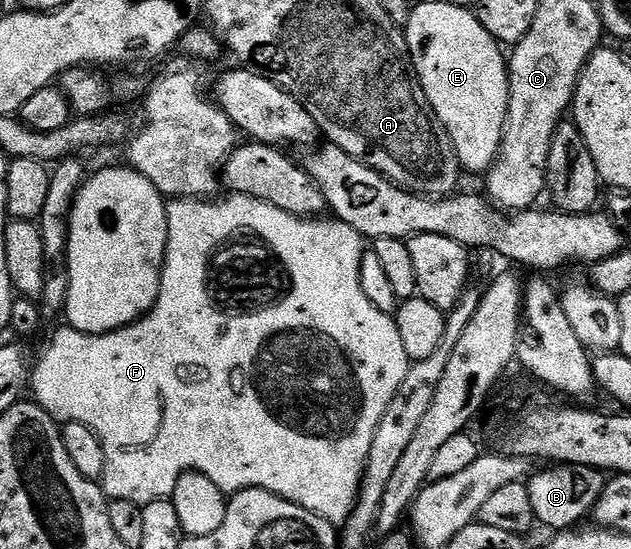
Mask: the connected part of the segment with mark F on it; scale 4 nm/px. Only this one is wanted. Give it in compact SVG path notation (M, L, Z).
M228 193L228 194L227 194L227 195L226 195L226 197L227 197L227 198L223 198L223 197L220 197L220 198L219 198L219 199L218 199L218 200L204 200L204 199L201 199L201 198L177 198L177 199L174 199L174 200L171 200L171 201L168 201L168 202L167 202L167 251L166 251L166 252L165 252L165 256L164 256L164 257L163 257L163 271L162 271L162 272L161 272L161 288L160 288L160 289L159 289L159 295L158 295L158 296L157 296L157 300L156 300L156 301L155 301L155 303L154 303L154 304L153 304L153 308L152 308L152 309L151 309L151 312L150 312L150 314L146 314L146 316L145 316L145 317L144 317L144 318L138 318L138 320L137 320L137 321L135 321L135 322L134 322L134 323L133 323L133 324L129 324L129 325L128 325L128 326L126 326L126 327L125 327L125 328L121 328L121 329L120 329L120 330L114 330L114 331L113 331L113 332L109 332L109 333L108 333L108 334L86 334L86 333L85 333L85 332L77 332L77 331L76 331L76 330L75 330L75 329L73 329L73 327L72 327L72 326L68 326L68 325L66 325L66 324L63 324L63 325L60 325L60 326L61 326L61 328L60 328L60 330L59 330L59 331L57 331L57 332L56 332L56 334L55 334L55 335L53 335L53 336L52 336L52 338L51 338L51 347L49 347L49 348L48 348L48 350L47 350L47 351L45 351L45 352L44 352L44 354L43 354L43 355L41 355L41 356L40 356L40 358L39 358L39 363L37 363L37 364L36 364L36 366L35 366L35 363L34 363L34 366L33 366L33 398L34 398L34 401L36 401L36 402L38 402L38 403L39 403L39 407L41 407L41 408L42 408L42 409L43 409L43 410L44 410L44 411L45 411L45 412L49 412L49 416L50 416L50 417L51 417L51 418L54 418L54 419L55 419L55 421L56 421L56 422L58 422L58 423L60 423L60 424L66 424L66 423L68 423L68 422L76 422L76 423L77 423L77 424L85 424L85 428L89 428L89 429L90 429L90 430L91 430L91 431L92 431L92 432L93 432L93 433L95 433L95 435L96 435L96 436L97 436L97 437L99 437L99 439L100 439L100 440L101 440L101 444L102 444L102 445L103 445L103 447L104 447L104 448L105 448L105 472L104 472L104 473L103 473L103 477L102 477L102 479L101 479L101 485L102 485L102 488L103 488L103 493L104 493L104 494L106 494L106 495L107 495L107 497L108 497L108 499L111 499L111 500L129 500L129 501L130 501L130 502L132 502L132 503L133 503L133 504L137 504L137 505L138 505L138 506L142 506L142 507L145 507L145 506L147 506L147 505L148 505L148 504L150 504L150 502L156 502L156 500L157 500L157 499L159 499L159 498L166 498L166 499L170 499L170 497L171 497L171 493L172 493L172 492L173 492L173 488L177 488L177 480L178 480L178 479L179 479L179 477L180 477L180 476L182 476L182 474L185 474L185 473L188 473L188 472L194 472L194 473L196 473L196 474L204 474L204 475L205 475L205 476L209 476L209 480L213 480L213 484L217 484L217 488L221 488L221 489L222 489L222 490L223 490L223 493L224 493L224 494L226 494L226 495L228 495L228 496L230 496L230 495L232 495L232 494L236 494L236 493L237 493L237 492L241 492L241 491L242 491L242 490L248 490L248 489L249 489L249 488L261 488L261 489L262 489L262 490L264 490L264 491L265 491L265 492L273 492L273 493L274 493L274 494L276 494L276 495L277 495L277 496L281 496L281 497L282 497L282 498L284 498L284 499L285 499L285 500L289 500L289 501L290 501L290 502L292 502L292 503L293 503L293 504L297 504L297 505L298 505L298 506L300 506L300 507L301 507L301 508L305 508L305 509L306 509L306 510L308 510L308 511L309 511L309 512L313 512L313 513L314 513L314 514L316 514L316 515L317 515L317 516L321 516L321 517L322 517L322 518L324 518L324 520L326 520L326 521L327 521L327 522L329 522L329 523L331 523L331 525L332 525L332 526L334 526L334 527L336 527L336 528L342 528L342 527L343 527L343 525L344 525L344 524L346 524L346 523L347 523L347 521L348 521L348 520L349 520L349 516L350 516L350 515L351 515L351 513L352 513L352 512L353 512L353 508L354 508L354 507L355 507L355 497L356 497L356 496L357 496L357 495L359 495L359 485L360 485L360 484L361 484L361 480L362 480L362 479L363 479L363 469L364 469L364 468L365 468L365 464L366 464L366 463L367 463L367 457L368 457L368 456L369 456L369 448L373 448L373 436L374 436L374 435L375 435L375 433L376 433L376 432L377 432L377 424L381 424L381 416L385 416L385 408L389 408L389 404L390 404L390 403L391 403L391 401L392 401L392 400L393 400L393 396L394 396L394 395L395 395L395 393L396 393L396 392L397 392L397 388L401 388L401 380L405 380L405 372L406 372L406 371L407 371L407 370L408 370L408 368L410 368L410 366L411 366L411 363L412 363L412 361L411 361L411 359L410 359L410 358L408 358L408 357L407 357L407 353L406 353L406 352L405 352L405 344L401 344L401 332L400 332L400 331L399 331L399 329L398 329L398 328L397 328L397 324L396 324L396 323L395 323L395 320L394 320L394 317L392 317L392 315L389 315L389 314L386 314L386 313L385 313L385 312L377 312L377 308L373 308L373 304L372 304L372 303L371 303L371 302L370 302L370 301L369 301L369 300L368 300L368 298L367 298L367 297L365 297L365 291L364 291L364 290L363 290L363 289L361 289L361 260L362 260L362 259L363 259L363 251L364 251L364 249L365 249L365 239L364 239L364 237L363 237L363 235L362 235L362 234L358 234L358 232L356 232L356 230L354 230L354 229L353 229L353 228L349 228L349 224L345 224L345 223L344 223L344 222L340 222L340 221L338 221L338 220L330 220L330 221L331 221L331 222L323 222L323 221L327 221L327 220L320 220L320 219L319 219L319 218L298 218L298 217L297 217L297 216L293 216L293 215L292 215L292 214L290 214L290 213L289 213L289 212L281 212L281 208L273 208L273 204L265 204L265 203L264 203L264 202L262 202L262 201L261 201L261 200L257 200L257 199L256 199L256 198L254 198L254 197L253 197L253 196L245 196L245 195L244 195L244 194L233 194L233 193Z

